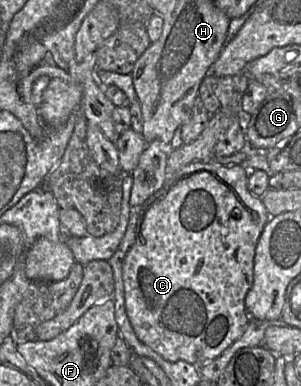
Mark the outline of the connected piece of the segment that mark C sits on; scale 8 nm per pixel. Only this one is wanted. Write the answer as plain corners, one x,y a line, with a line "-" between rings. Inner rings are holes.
211,159
194,162
184,166
175,173
167,184
153,194
139,208
133,209
131,214
138,218
136,241
128,251
123,262
123,283
125,307
130,323
138,339
170,362
187,361
196,367
215,360
245,332
250,316
245,307
245,297
254,281
255,249
259,237
269,221
270,216
260,197
253,195
248,189
247,171
241,165
222,165

